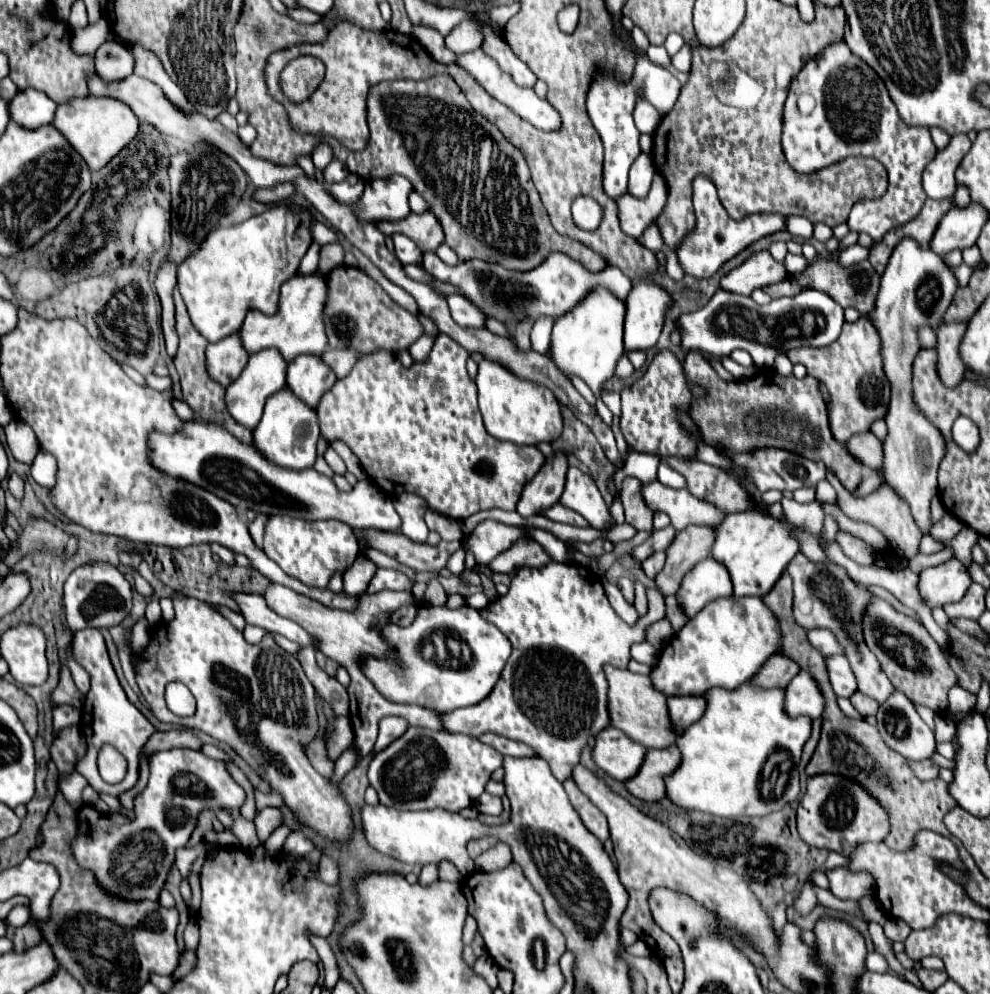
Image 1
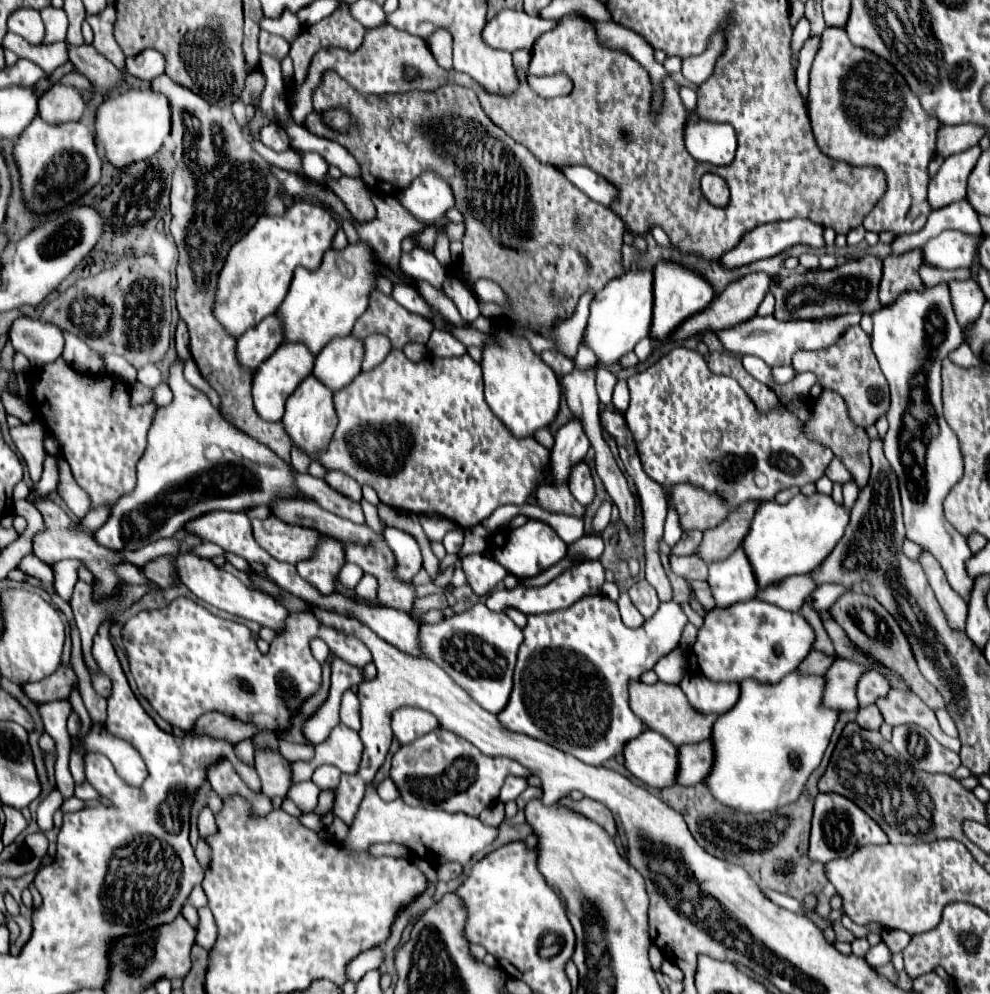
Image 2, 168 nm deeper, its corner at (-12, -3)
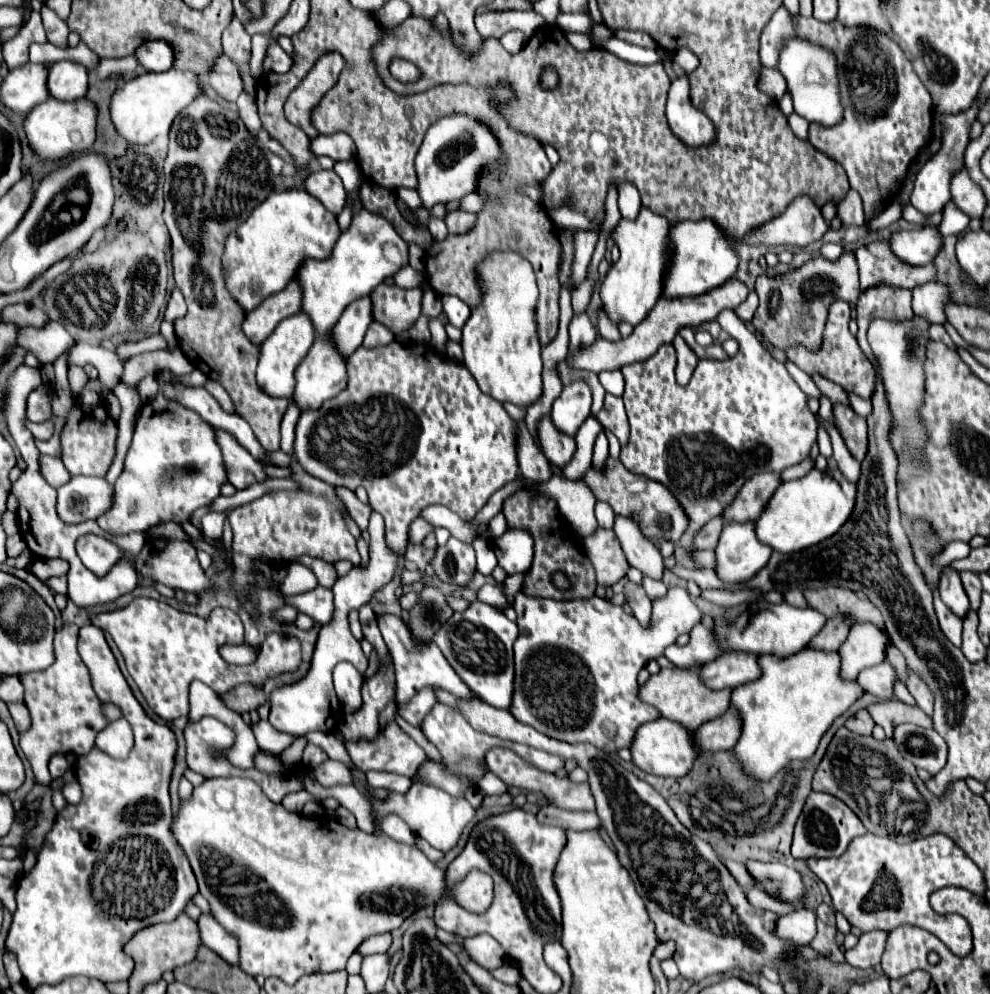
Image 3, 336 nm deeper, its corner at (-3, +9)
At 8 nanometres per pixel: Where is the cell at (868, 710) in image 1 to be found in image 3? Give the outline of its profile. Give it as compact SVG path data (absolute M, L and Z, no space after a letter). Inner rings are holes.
M858 710L854 716L850 716L846 720L846 728L850 732L862 734L862 736L870 736L872 728L874 728L874 720L868 716L868 710Z

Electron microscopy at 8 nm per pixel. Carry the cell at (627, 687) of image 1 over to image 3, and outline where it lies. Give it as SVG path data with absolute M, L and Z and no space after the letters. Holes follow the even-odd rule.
M694 664L690 668L664 668L658 674L650 676L650 680L640 688L640 698L648 704L652 704L660 714L668 720L684 724L688 730L700 728L704 722L724 714L730 706L730 694L732 688L724 690L710 690L700 680L700 668L702 664Z

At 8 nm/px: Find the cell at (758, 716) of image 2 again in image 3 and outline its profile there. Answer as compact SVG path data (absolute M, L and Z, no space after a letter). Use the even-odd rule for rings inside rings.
M806 646L800 652L786 656L784 660L776 660L776 656L760 656L758 662L762 676L754 682L738 686L732 692L732 706L736 706L742 716L742 736L734 746L734 754L750 776L756 780L770 780L792 760L808 760L816 752L824 732L864 694L864 688L860 688L856 680L844 680L840 676L838 652L824 652Z

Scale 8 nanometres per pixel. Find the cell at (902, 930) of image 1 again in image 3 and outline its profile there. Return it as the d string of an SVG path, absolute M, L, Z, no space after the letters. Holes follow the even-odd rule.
M874 930L868 934L862 934L858 944L852 950L846 950L846 962L854 968L874 968L878 966L884 946L886 946L886 932Z

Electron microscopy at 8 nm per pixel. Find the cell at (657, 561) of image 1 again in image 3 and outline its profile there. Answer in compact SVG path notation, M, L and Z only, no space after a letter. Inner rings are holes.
M698 550L698 552L696 552L696 556L694 556L694 560L696 560L696 562L700 562L700 564L704 564L704 568L710 568L710 570L714 570L714 568L716 568L716 556L714 556L714 552Z

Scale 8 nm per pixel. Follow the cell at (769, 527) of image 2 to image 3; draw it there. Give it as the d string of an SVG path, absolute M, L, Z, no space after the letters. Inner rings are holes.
M812 468L804 478L784 482L776 494L770 498L766 510L756 520L756 534L762 544L778 550L778 552L796 552L808 546L814 546L828 536L834 536L848 516L852 514L856 500L856 484L850 482L842 474L842 482L838 482L832 474L842 474L838 468L834 470L818 470Z

